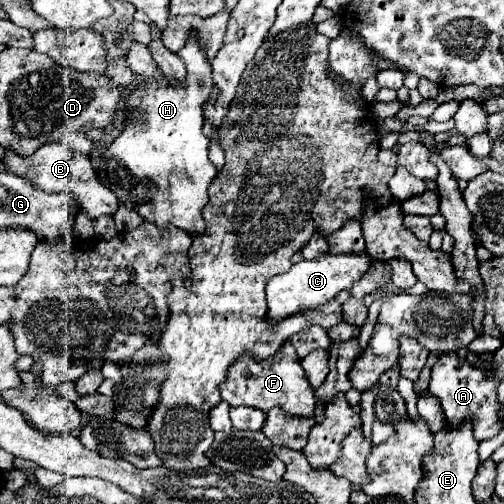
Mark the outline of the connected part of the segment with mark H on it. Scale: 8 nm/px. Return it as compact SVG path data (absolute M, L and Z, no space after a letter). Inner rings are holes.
M194 38L186 42L186 46L178 52L178 56L184 58L188 72L184 82L172 86L168 84L166 78L142 78L142 76L134 78L134 82L130 84L130 94L124 100L124 104L130 106L126 128L104 152L106 162L98 170L98 176L102 184L108 186L118 196L120 204L136 210L146 222L154 224L160 230L166 230L168 226L176 226L188 232L192 238L198 238L204 234L202 208L208 202L208 186L218 174L218 170L208 158L208 138L202 134L202 124L204 124L202 106L208 98L214 98L218 90L212 84L210 62L204 58L204 52L200 50Z

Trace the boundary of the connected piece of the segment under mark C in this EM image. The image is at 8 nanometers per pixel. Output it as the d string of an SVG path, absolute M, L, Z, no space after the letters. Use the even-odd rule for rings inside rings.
M324 254L316 260L302 260L290 268L286 274L274 276L266 284L266 296L268 296L268 324L278 324L292 314L296 314L302 306L320 306L330 302L338 292L350 290L356 280L362 278L362 274L370 268L368 256L360 254Z

